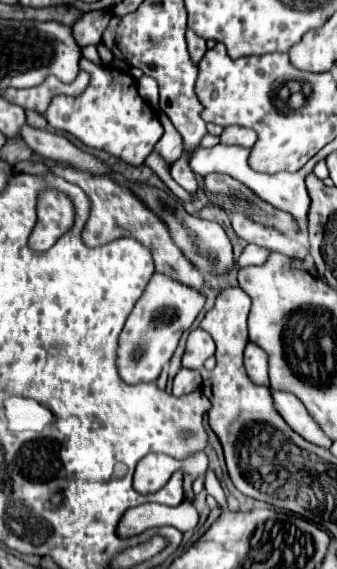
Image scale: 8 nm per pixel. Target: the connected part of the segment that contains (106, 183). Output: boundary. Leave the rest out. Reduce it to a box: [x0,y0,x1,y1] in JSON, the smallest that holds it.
[51,166,203,288]

